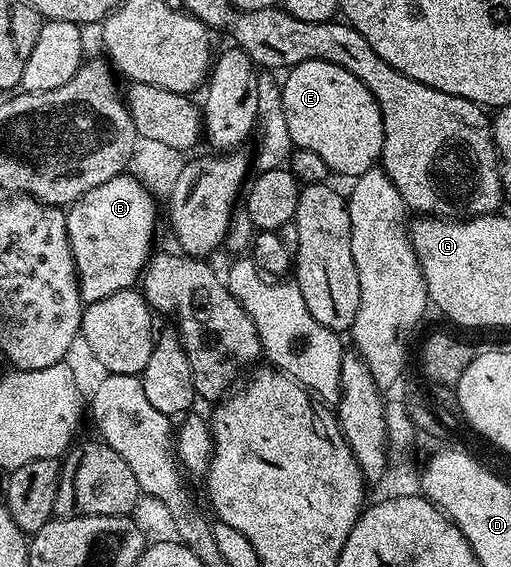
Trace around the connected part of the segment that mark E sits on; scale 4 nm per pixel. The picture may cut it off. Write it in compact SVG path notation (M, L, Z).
M306 60L284 76L280 95L293 147L322 156L333 175L345 174L348 180L355 180L380 162L384 143L382 112L370 88L358 76L326 60Z

